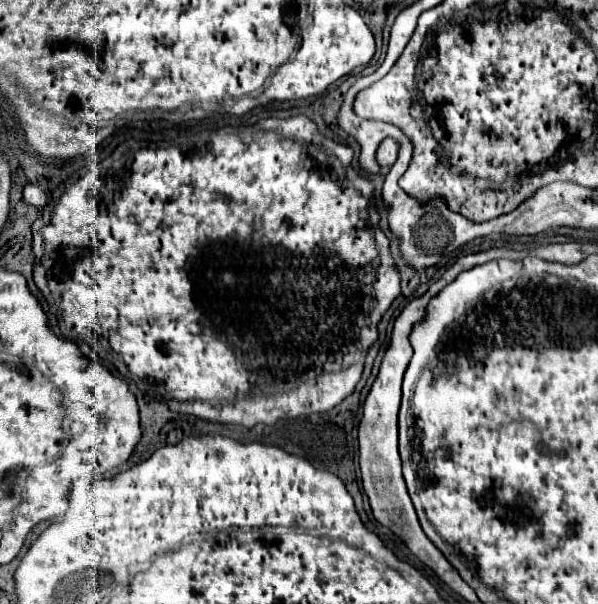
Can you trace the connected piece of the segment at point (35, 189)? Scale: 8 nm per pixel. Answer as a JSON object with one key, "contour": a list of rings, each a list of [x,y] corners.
{"contour":[[[26,184],[26,188],[24,188],[24,200],[26,200],[28,204],[32,204],[34,208],[40,210],[40,208],[46,204],[46,194],[44,194],[44,190],[42,190],[40,186]]]}

